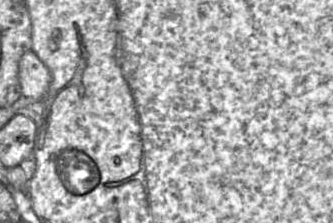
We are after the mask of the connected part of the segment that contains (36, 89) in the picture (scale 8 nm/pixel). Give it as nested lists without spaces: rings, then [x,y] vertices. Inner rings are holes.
[[[26,51],[19,61],[21,97],[30,101],[42,101],[51,83],[47,66],[32,51]]]

